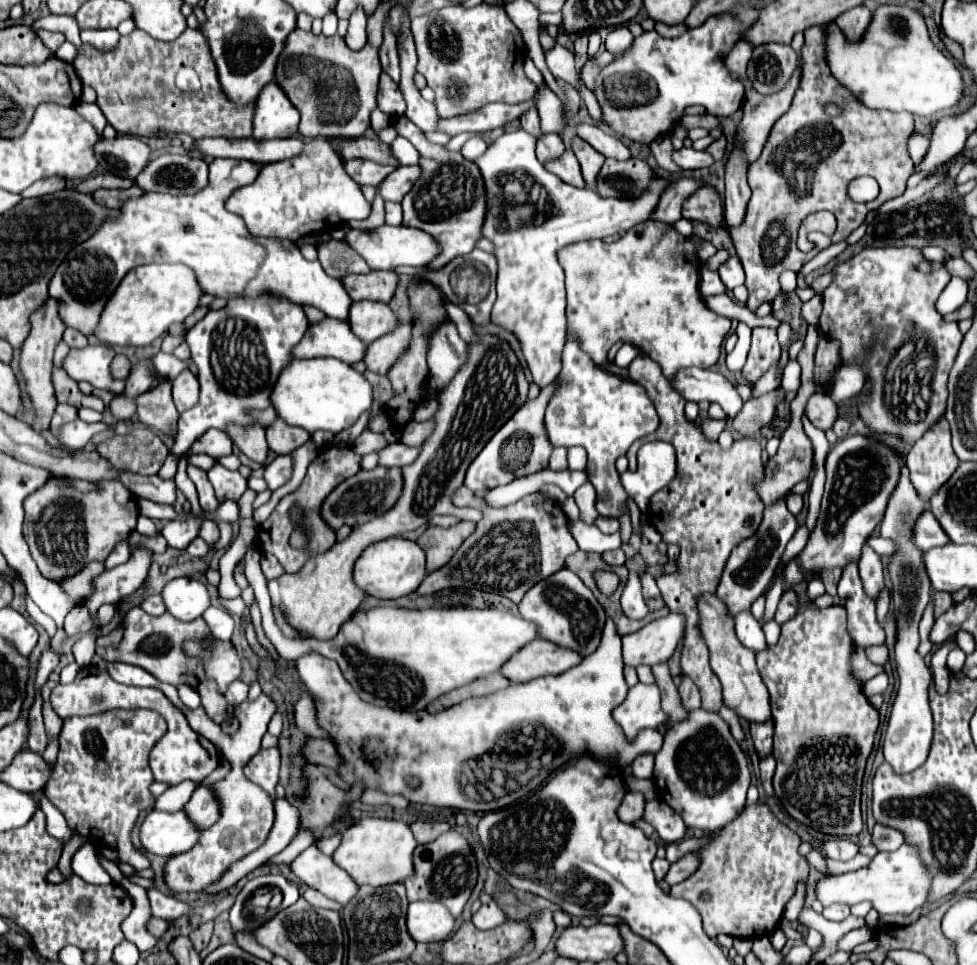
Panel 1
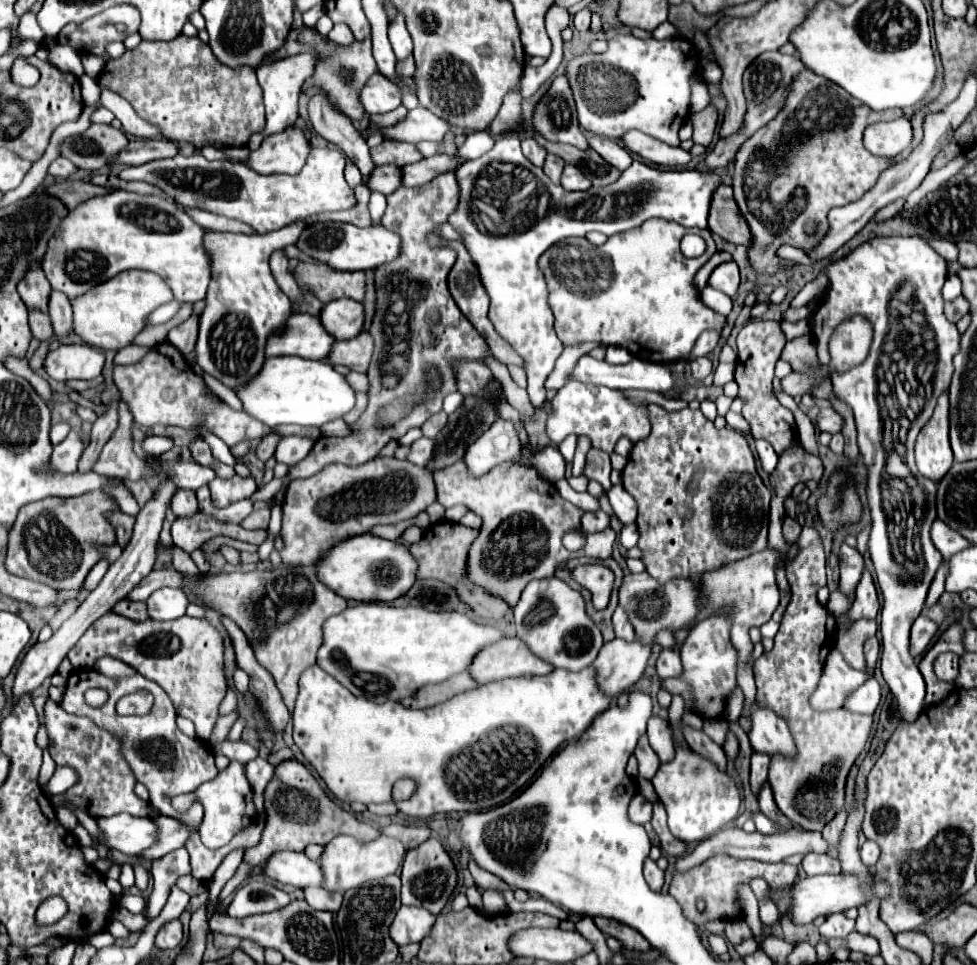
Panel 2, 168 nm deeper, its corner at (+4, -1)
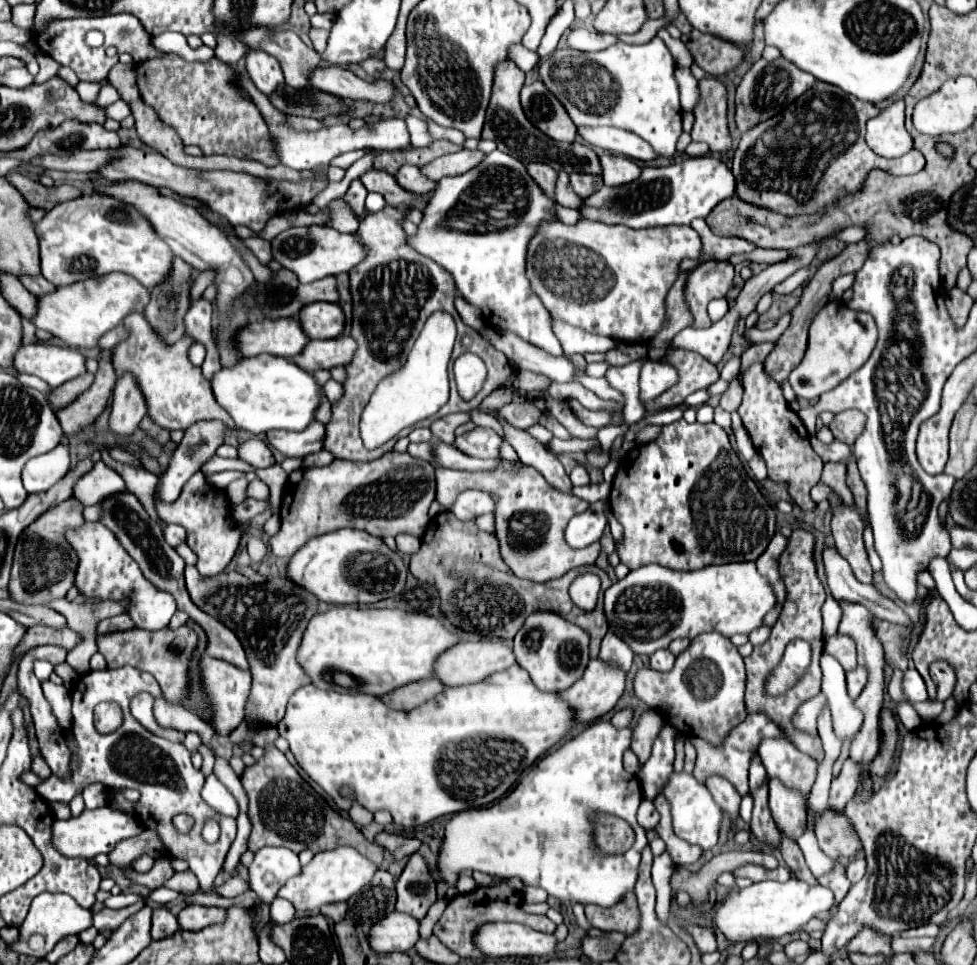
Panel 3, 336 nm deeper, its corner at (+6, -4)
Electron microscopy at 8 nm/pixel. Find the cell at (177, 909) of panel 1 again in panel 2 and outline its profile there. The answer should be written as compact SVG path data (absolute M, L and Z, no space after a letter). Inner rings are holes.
M123 893L119 903L123 907L127 907L131 913L141 913L145 909L145 899L141 895L127 895L127 893Z

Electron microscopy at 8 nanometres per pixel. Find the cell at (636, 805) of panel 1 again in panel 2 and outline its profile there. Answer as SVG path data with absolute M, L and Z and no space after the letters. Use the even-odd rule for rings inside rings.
M637 793L629 805L629 819L633 823L639 823L639 825L645 825L651 821L651 815L653 815L653 805L651 801L647 801L641 793Z

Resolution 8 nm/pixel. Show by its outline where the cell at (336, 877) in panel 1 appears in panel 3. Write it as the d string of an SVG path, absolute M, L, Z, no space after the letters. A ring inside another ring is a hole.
M263 848L255 852L255 858L249 866L251 888L259 894L265 904L271 904L279 888L289 878L295 878L299 874L299 856L287 848Z

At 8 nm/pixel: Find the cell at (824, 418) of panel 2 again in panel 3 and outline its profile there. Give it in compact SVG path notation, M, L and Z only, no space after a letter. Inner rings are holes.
M845 410L835 414L835 418L829 424L829 430L833 432L833 436L841 442L847 442L849 446L853 446L855 438L861 434L863 430L863 414L859 414L859 410Z

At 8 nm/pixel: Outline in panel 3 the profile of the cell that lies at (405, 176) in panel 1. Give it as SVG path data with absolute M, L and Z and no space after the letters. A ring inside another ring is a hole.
M461 150L455 154L445 154L441 158L435 158L433 162L421 166L421 174L433 182L437 182L443 176L459 176L477 166L483 160L483 152L479 150Z

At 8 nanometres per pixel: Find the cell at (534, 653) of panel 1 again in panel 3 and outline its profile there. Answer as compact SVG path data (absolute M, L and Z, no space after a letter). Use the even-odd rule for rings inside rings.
M461 642L459 646L447 650L443 658L439 658L439 666L435 668L435 678L439 678L445 686L465 686L483 682L487 676L507 670L513 664L517 664L513 650L503 642Z

